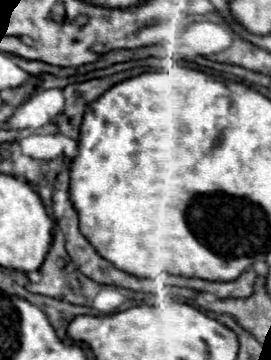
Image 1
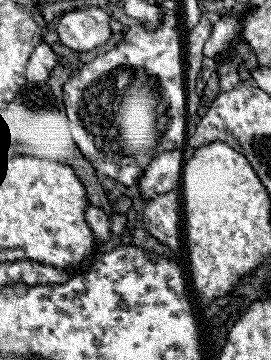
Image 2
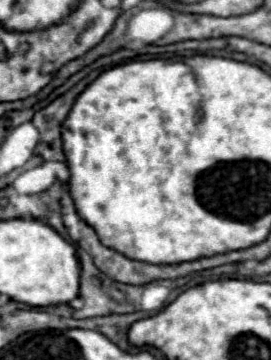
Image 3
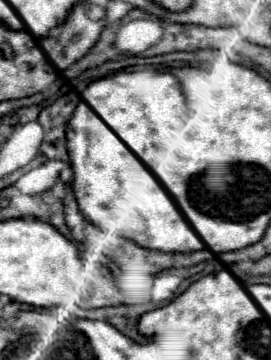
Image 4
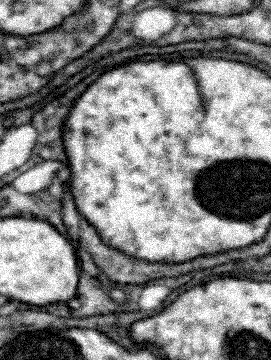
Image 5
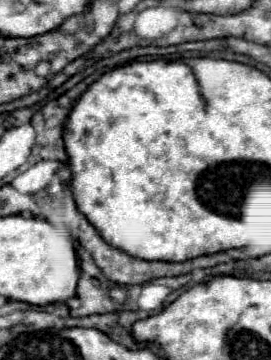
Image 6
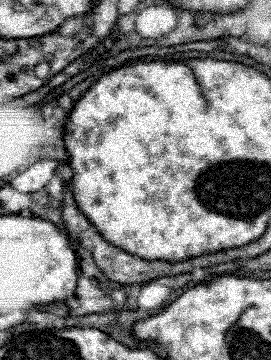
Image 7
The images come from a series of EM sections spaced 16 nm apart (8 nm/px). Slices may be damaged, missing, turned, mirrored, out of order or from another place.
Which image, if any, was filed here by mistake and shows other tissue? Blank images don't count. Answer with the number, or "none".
2

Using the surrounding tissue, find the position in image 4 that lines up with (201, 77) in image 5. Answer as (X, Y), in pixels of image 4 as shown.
(188, 89)

